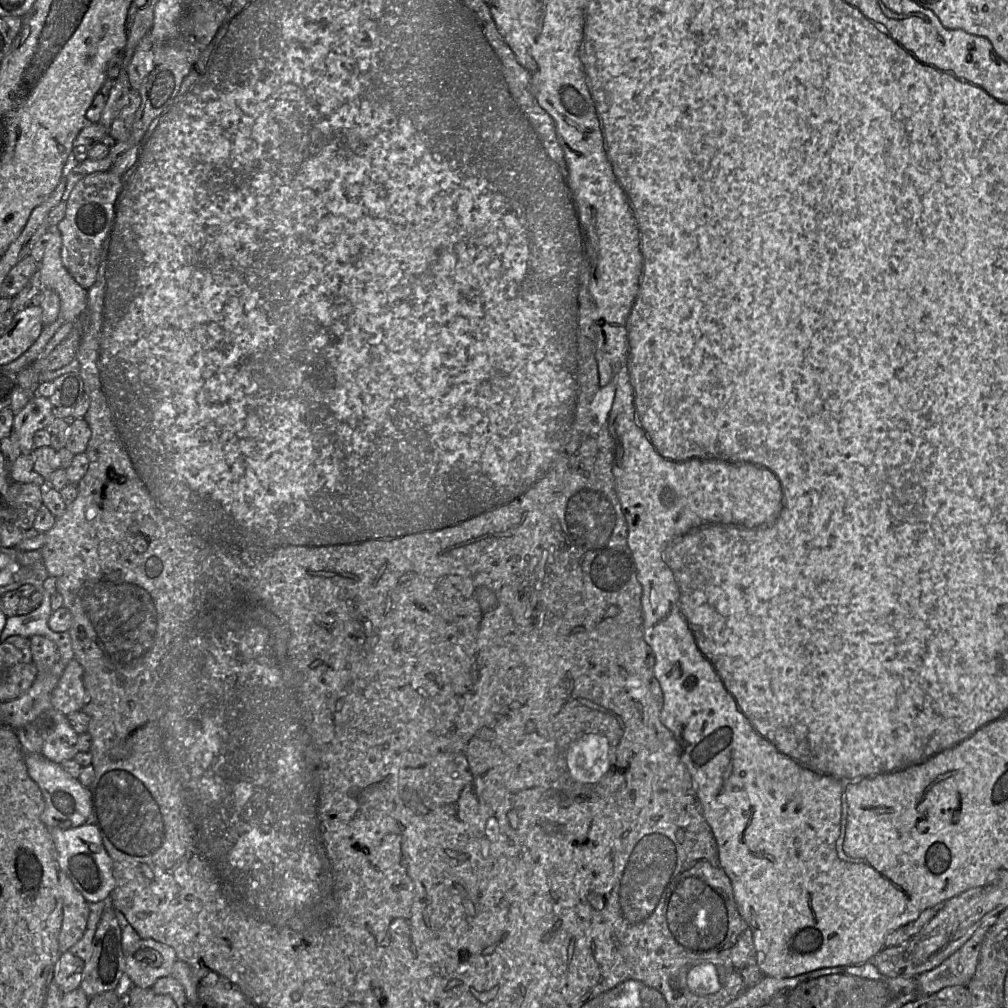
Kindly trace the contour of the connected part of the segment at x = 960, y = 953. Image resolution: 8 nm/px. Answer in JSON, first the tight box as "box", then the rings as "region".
{"box":[917,919,995,996],"region":[[[988,919],[988,921],[979,921],[979,928],[961,948],[955,951],[947,959],[945,959],[939,966],[919,975],[917,977],[918,996],[929,996],[949,986],[966,987],[976,972],[982,942],[988,929],[994,923],[994,921],[995,919]]]}

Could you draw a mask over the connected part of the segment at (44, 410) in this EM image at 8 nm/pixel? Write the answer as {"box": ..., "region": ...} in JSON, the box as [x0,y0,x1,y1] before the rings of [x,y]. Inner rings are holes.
{"box":[12,395,55,454],"region":[[[40,395],[31,397],[26,406],[14,414],[12,433],[22,454],[32,454],[35,432],[46,428],[55,418],[50,399]]]}

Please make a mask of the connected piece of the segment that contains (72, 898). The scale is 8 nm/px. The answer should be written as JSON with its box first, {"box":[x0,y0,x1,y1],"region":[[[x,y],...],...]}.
{"box":[58,869,89,952],"region":[[[59,869],[58,888],[62,898],[62,923],[58,935],[59,952],[68,951],[83,935],[89,914],[88,902]]]}

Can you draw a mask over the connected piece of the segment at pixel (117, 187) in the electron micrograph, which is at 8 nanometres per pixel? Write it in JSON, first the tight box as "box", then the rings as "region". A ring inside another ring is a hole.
{"box":[57,171,123,289],"region":[[[112,171],[95,172],[83,177],[66,200],[66,213],[57,224],[61,234],[63,265],[84,289],[89,289],[97,278],[103,243],[115,227],[122,199],[123,177]]]}

